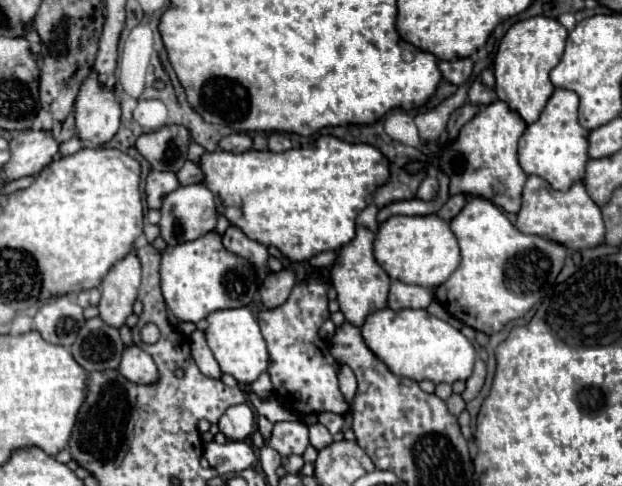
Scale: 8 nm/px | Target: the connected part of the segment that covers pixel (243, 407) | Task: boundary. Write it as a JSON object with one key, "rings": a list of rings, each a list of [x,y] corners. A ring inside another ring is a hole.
{"rings":[[[239,404],[225,410],[225,414],[219,420],[219,430],[229,440],[247,440],[249,434],[253,432],[253,424],[255,424],[253,410],[247,404]]]}

